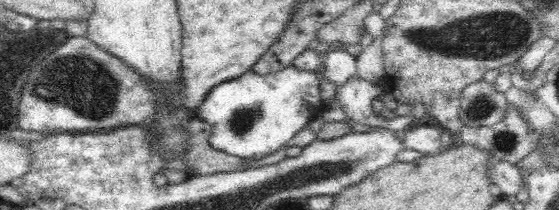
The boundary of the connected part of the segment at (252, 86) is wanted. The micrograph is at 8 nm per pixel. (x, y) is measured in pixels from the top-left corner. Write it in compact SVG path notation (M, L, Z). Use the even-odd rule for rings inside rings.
M334 50L326 53L324 71L309 72L288 66L282 71L268 75L258 75L252 71L246 72L236 79L230 79L212 87L212 90L208 91L205 96L204 102L194 109L194 115L211 126L212 135L208 139L208 144L214 149L242 159L259 160L275 153L282 145L287 145L286 142L292 139L302 127L317 116L321 116L321 113L324 112L324 102L320 96L321 82L326 80L337 87L342 87L344 83L354 79L356 63L357 59L350 53Z

